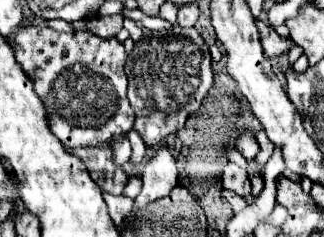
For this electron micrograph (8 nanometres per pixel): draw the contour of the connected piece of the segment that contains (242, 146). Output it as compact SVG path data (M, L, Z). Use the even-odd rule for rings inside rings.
M240 133L240 135L238 135L238 141L234 143L234 147L236 147L244 157L246 157L246 161L248 161L250 169L252 169L256 175L264 177L264 171L258 167L256 159L254 159L254 157L258 155L258 151L260 151L256 137L254 137L252 133Z

